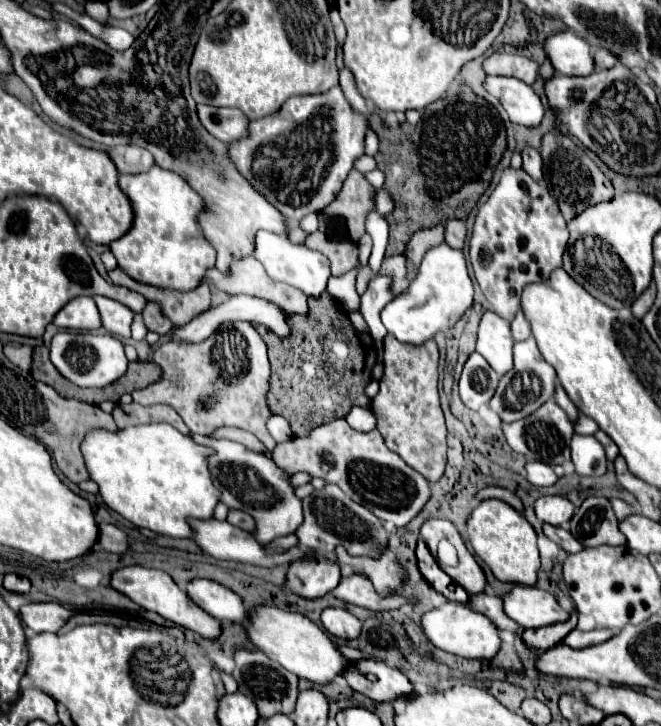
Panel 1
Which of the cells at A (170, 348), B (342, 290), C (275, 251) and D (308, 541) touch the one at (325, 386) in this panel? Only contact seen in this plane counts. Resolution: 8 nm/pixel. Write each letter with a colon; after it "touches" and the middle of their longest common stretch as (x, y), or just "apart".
A: touches (270, 366)
B: touches (332, 296)
C: touches (318, 296)
D: apart

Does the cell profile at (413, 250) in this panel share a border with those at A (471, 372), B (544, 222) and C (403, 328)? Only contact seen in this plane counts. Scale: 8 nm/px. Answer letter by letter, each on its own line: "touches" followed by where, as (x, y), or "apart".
A: apart
B: apart
C: touches (424, 254)

